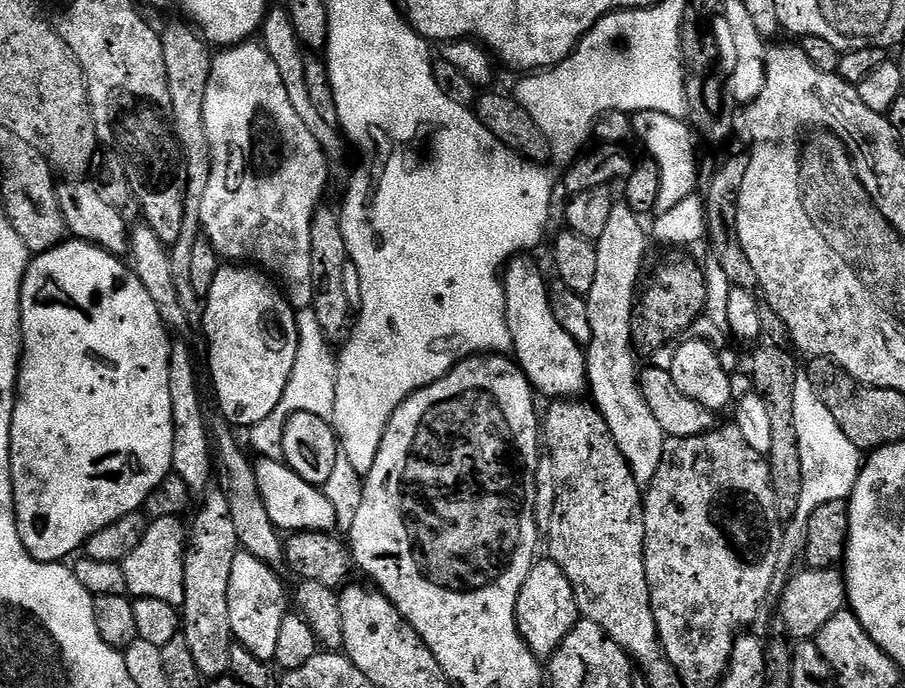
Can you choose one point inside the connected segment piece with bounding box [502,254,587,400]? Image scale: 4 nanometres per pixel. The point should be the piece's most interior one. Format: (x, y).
(556, 366)

